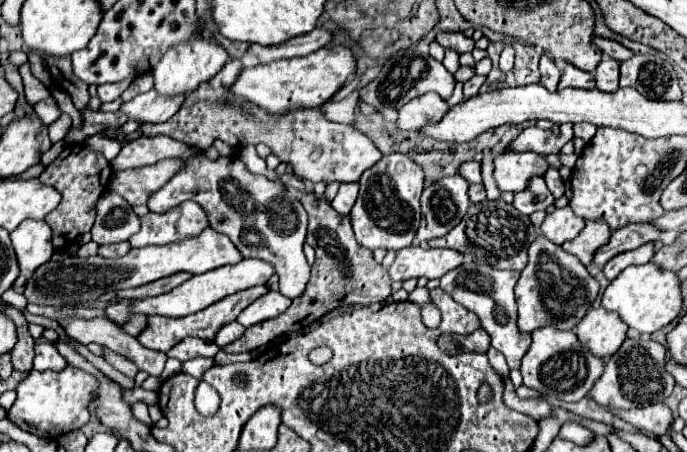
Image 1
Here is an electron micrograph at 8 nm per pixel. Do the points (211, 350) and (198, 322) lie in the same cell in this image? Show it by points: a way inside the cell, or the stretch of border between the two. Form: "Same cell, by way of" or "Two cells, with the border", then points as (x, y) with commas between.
Two cells, with the border (166, 353), (171, 347), (174, 347), (187, 337), (196, 337), (214, 342)

